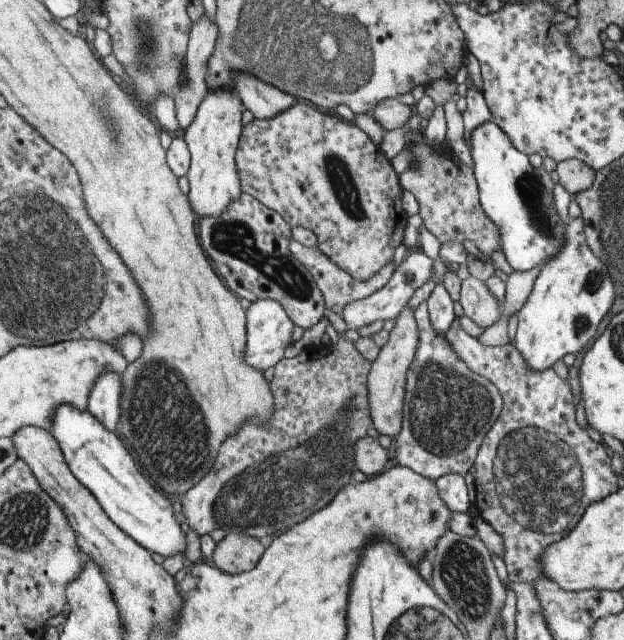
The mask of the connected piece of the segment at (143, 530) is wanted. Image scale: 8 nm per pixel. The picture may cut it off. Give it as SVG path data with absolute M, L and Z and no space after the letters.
M69 404L55 408L55 414L51 416L51 430L48 431L59 444L73 476L91 490L107 516L125 534L163 558L184 555L187 550L186 533L179 527L173 505L163 491L159 492L141 474L133 456L117 434L109 432L89 411L77 410Z

